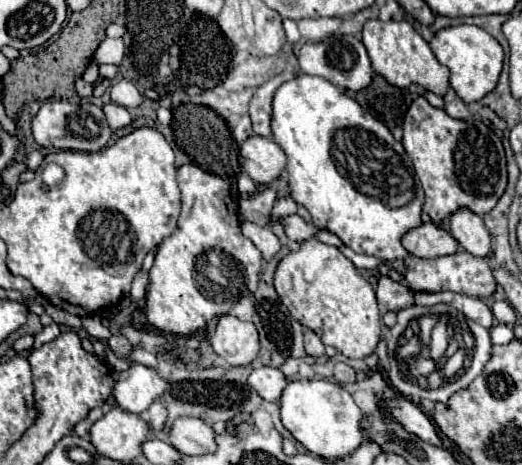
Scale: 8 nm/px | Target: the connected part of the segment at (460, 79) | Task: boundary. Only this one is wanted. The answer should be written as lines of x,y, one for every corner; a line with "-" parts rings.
456,25
456,27
440,29
434,35
430,47
436,59
450,69
450,87
464,103
480,101
482,97
486,97
490,91
496,89
502,63
504,63
504,53
500,43
484,29
476,25

